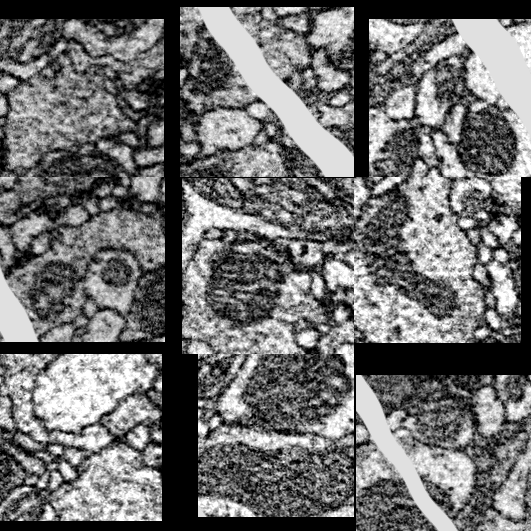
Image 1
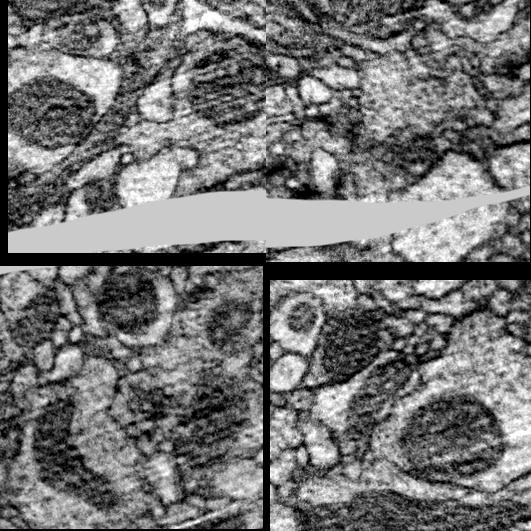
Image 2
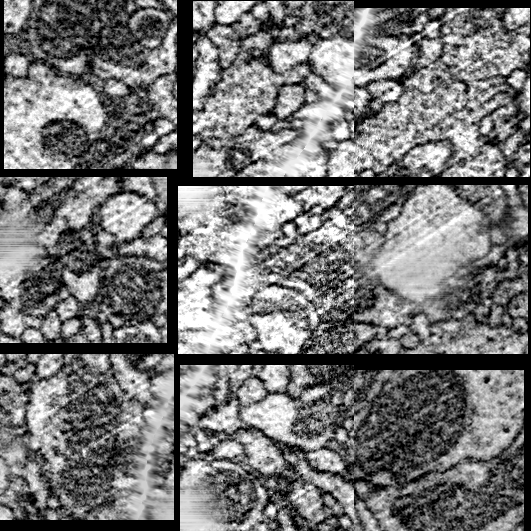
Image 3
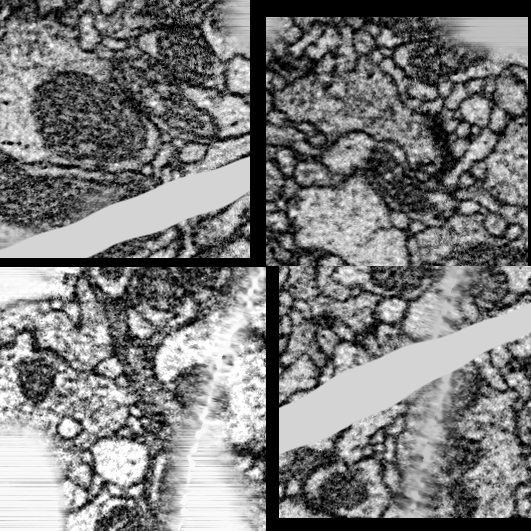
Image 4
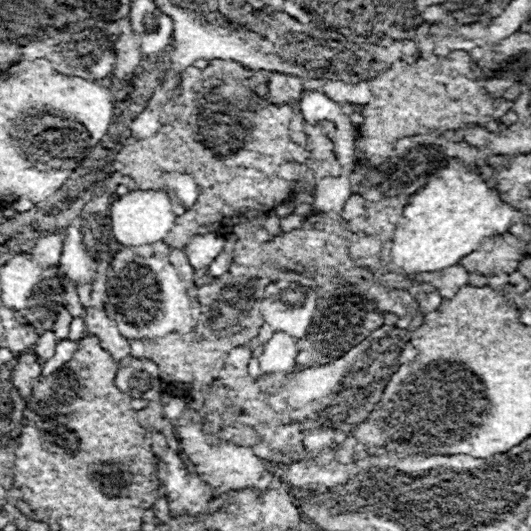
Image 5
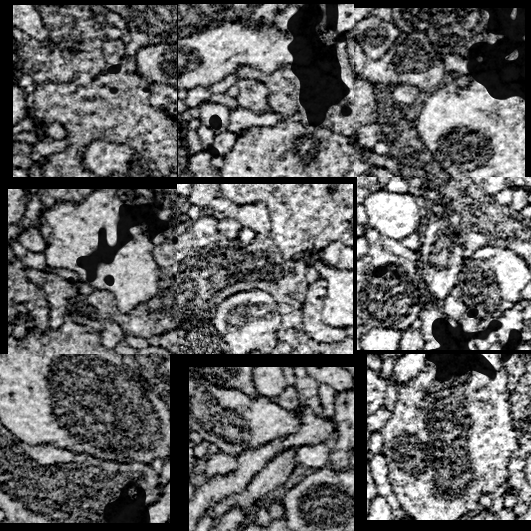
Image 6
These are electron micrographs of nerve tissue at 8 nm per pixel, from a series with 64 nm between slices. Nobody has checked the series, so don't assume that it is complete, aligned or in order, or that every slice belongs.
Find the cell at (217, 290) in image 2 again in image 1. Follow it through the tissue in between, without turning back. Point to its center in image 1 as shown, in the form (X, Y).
(40, 291)

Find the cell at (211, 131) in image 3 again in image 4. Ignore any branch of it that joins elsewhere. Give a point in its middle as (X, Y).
(81, 346)

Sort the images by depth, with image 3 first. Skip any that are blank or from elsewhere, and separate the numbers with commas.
3, 6, 4, 5, 1, 2

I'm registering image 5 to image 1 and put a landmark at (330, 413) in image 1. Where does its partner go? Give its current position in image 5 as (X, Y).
(477, 434)

